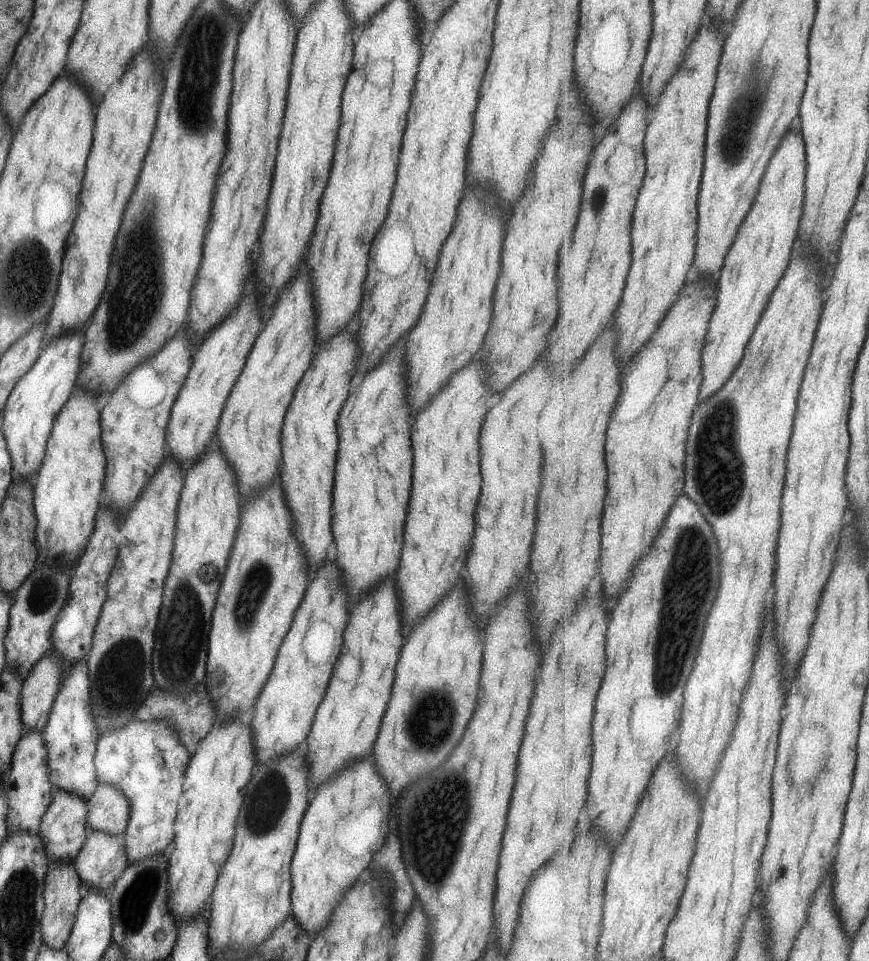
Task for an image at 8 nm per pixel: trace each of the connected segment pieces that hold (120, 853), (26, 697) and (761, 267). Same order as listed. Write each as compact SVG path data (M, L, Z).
M96 830L86 833L85 842L81 845L77 856L72 862L76 874L80 878L82 891L93 888L109 894L114 880L127 866L123 841L122 834L110 835Z
M49 650L23 679L18 694L22 730L42 730L61 678L63 674L60 672L60 660Z
M797 126L783 137L762 180L758 198L743 221L726 264L717 277L718 295L709 330L703 340L703 382L700 404L714 397L734 376L746 356L746 346L758 328L779 281L795 255L798 230L806 197L806 146Z

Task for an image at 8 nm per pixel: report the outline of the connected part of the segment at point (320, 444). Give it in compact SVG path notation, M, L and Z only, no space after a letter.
M341 331L315 346L309 366L296 384L280 432L280 489L292 518L292 535L299 540L307 564L315 566L321 566L325 548L331 544L329 508L338 441L336 420L355 381L352 376L357 356L359 348L355 346L353 335Z

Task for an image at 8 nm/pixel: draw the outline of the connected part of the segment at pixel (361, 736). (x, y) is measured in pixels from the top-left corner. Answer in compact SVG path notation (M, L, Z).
M391 580L381 582L379 586L375 586L375 590L371 590L371 594L367 594L367 598L361 598L359 602L356 602L351 610L349 622L342 634L342 645L338 657L331 669L327 690L324 692L321 704L314 712L309 732L304 738L304 764L308 767L307 782L310 791L317 789L349 762L357 761L357 758L366 756L372 750L389 700L396 662L404 639L393 582Z

